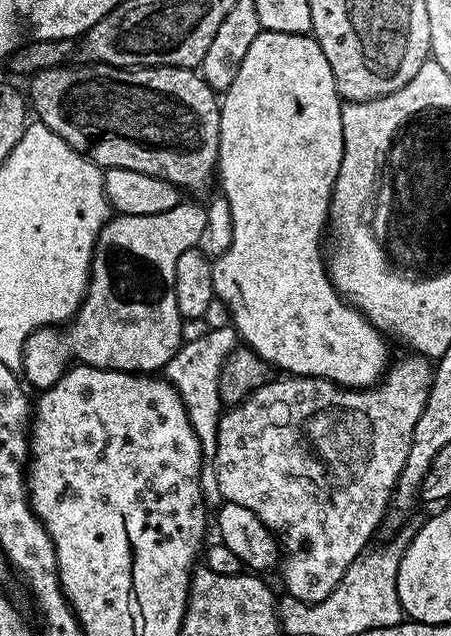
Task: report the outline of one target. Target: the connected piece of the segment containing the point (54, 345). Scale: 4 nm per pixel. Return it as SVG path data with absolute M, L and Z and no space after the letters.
M184 200L177 201L174 208L154 212L150 216L116 214L108 223L105 221L96 237L96 247L92 249L92 273L84 303L67 324L43 326L28 337L24 345L23 381L29 387L36 386L37 391L47 390L64 375L71 362L103 370L126 370L134 374L151 375L163 371L180 350L185 337L186 322L181 318L174 300L174 264L178 264L178 256L182 256L182 252L195 250L201 245L207 230L207 212Z

